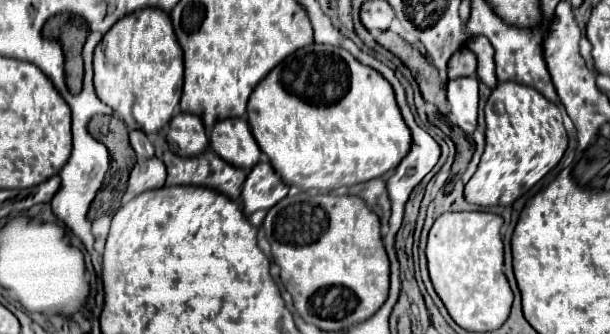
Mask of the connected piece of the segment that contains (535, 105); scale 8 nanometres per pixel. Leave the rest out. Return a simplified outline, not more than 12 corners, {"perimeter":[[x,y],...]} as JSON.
{"perimeter":[[499,83],[469,203],[511,205],[567,151],[561,109]]}

